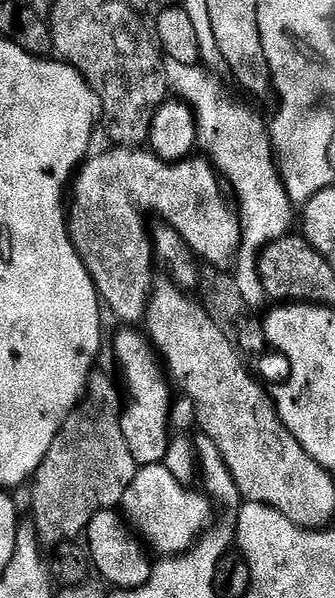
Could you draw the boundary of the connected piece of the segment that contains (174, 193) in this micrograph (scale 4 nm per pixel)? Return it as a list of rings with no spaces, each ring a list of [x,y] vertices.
[[[108,147],[105,153],[97,157],[89,156],[76,170],[70,185],[70,204],[66,209],[68,234],[86,271],[96,284],[101,302],[107,312],[109,309],[118,320],[124,321],[120,323],[143,322],[144,312],[148,309],[148,296],[152,294],[154,258],[150,224],[144,218],[147,213],[157,213],[163,224],[174,227],[174,231],[178,231],[178,235],[182,235],[182,239],[186,239],[188,246],[196,252],[197,258],[213,269],[227,270],[235,262],[240,246],[240,218],[226,196],[220,174],[212,162],[203,156],[193,155],[183,161],[163,161],[148,147]]]

